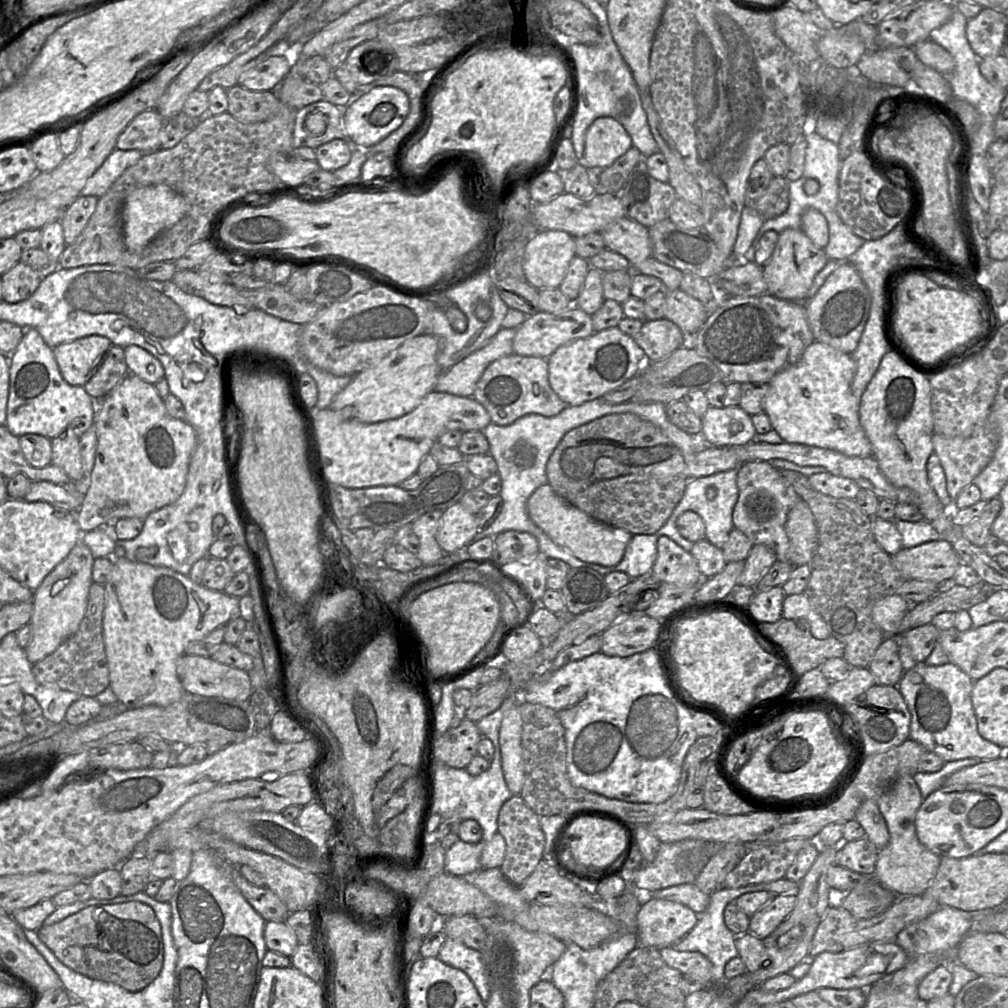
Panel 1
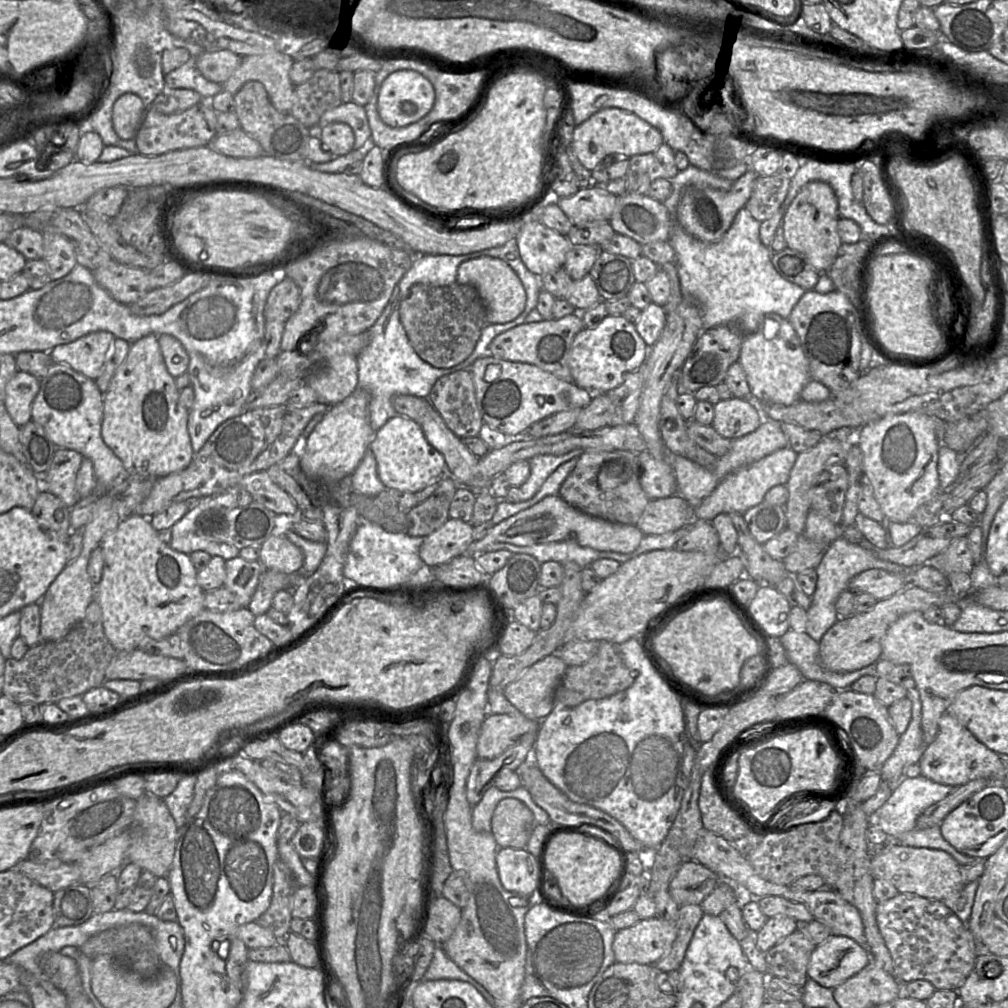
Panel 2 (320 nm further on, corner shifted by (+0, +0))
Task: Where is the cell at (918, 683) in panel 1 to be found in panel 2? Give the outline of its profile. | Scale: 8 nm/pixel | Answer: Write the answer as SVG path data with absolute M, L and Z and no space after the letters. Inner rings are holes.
M948 712L941 716L938 725L939 730L936 738L926 746L918 762L921 776L952 787L959 787L976 779L987 779L1003 784L1006 778L1006 768L998 754L979 742Z

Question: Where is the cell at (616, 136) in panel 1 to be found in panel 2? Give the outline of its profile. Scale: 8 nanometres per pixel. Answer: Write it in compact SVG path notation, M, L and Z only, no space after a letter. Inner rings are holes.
M604 108L577 125L572 148L580 163L592 171L606 156L632 157L655 151L664 143L660 131L637 115L620 108Z

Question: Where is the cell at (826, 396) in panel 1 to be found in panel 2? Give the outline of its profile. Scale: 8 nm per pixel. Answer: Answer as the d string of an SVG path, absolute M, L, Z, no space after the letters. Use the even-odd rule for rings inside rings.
M767 314L755 332L743 335L738 362L745 372L752 399L756 404L792 405L801 399L802 390L811 380L809 360L804 354L794 328L788 319L777 314Z

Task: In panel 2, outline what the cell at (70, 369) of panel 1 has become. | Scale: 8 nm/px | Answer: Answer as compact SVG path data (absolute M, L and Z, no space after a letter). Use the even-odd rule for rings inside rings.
M107 331L91 332L77 340L57 345L49 353L53 363L62 363L95 380L109 357L115 337Z

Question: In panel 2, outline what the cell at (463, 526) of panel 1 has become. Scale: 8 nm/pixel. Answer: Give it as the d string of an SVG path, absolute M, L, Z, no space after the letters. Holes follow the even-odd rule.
M449 518L437 530L424 537L419 556L425 565L436 567L463 555L470 544L473 525L458 519Z

